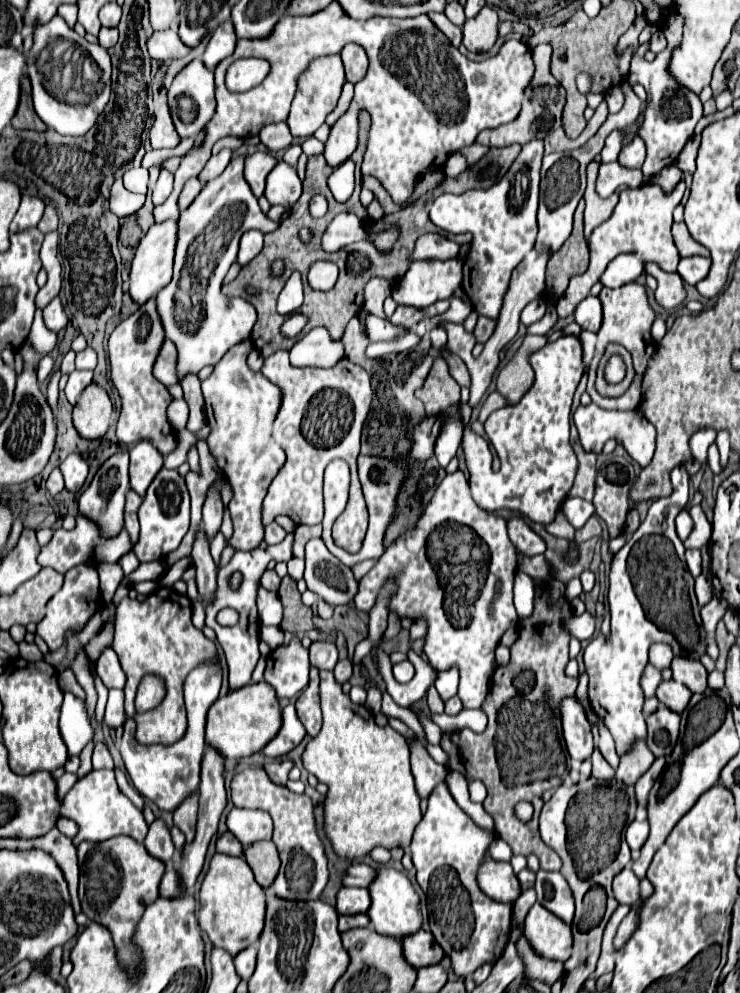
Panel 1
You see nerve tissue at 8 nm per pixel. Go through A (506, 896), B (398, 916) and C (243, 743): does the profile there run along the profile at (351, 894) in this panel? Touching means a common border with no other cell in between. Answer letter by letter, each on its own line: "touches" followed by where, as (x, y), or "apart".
A: apart
B: touches (370, 900)
C: apart

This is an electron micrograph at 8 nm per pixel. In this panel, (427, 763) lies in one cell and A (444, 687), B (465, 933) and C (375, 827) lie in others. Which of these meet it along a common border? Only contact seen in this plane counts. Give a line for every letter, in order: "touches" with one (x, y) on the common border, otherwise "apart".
A: apart
B: touches (435, 787)
C: touches (411, 771)

